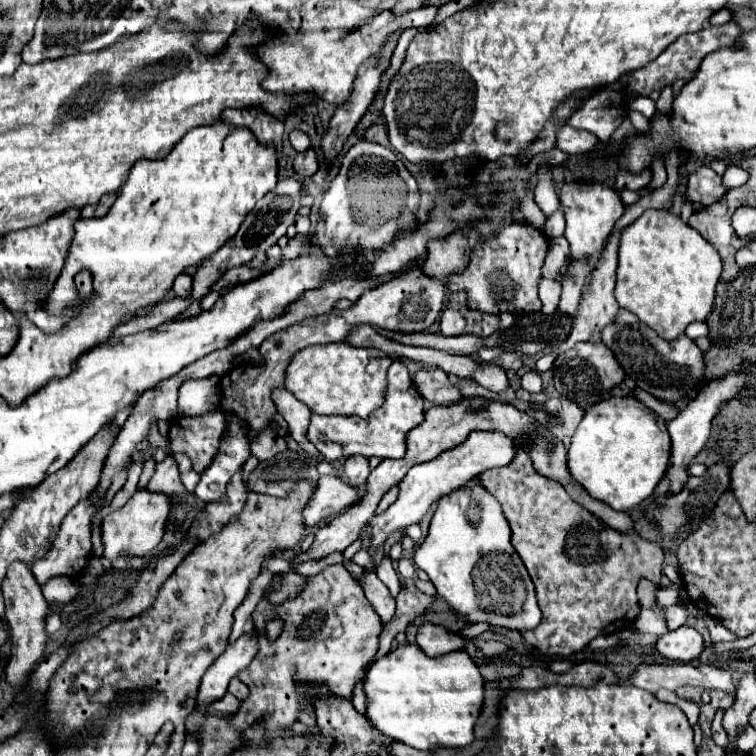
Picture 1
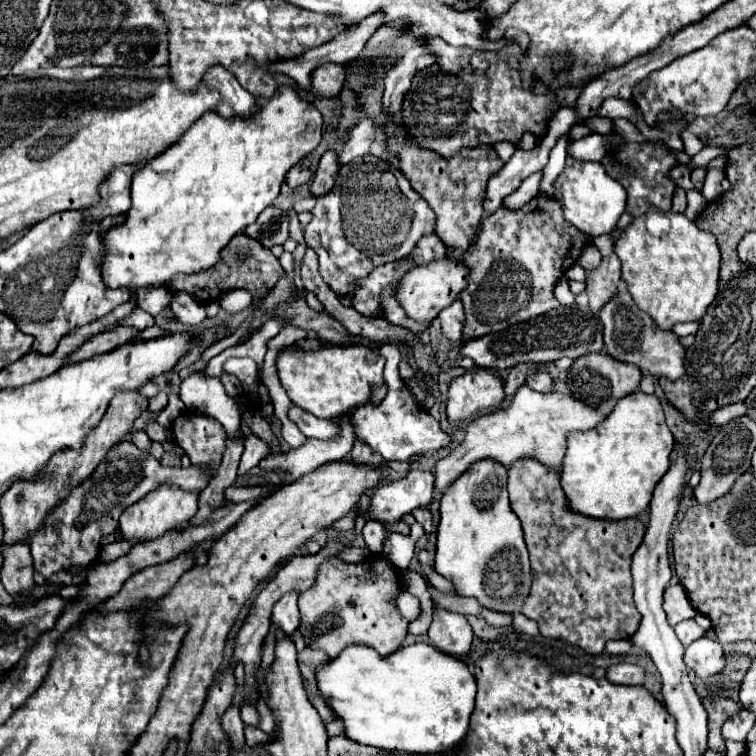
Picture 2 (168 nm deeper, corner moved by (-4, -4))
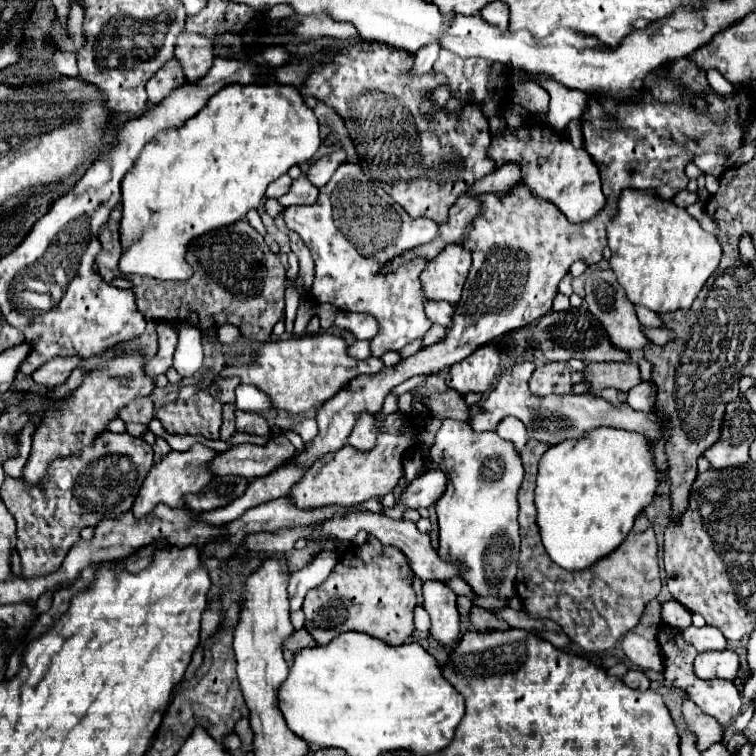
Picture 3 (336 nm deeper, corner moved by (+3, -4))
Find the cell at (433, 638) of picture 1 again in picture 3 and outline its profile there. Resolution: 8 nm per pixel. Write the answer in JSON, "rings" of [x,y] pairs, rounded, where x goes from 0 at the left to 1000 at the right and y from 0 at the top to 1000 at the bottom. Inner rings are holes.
{"rings":[[[582,767],[558,770],[561,807],[569,812],[569,841],[582,852],[603,852],[608,844],[608,820],[603,807],[603,786]]]}

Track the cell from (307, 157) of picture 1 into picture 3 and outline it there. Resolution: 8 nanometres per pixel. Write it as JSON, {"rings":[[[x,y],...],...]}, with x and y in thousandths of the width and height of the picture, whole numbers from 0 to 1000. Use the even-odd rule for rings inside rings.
{"rings":[[[373,230],[368,238],[362,238],[354,251],[352,251],[352,262],[370,262],[376,259],[386,246],[386,235],[381,230]]]}

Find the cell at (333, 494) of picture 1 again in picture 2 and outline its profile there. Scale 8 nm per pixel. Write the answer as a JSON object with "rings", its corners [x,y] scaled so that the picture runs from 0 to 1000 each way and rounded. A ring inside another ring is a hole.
{"rings":[[[544,622],[538,630],[520,640],[509,640],[491,656],[491,672],[471,685],[470,700],[478,705],[489,687],[522,690],[536,680],[544,680],[554,669],[565,669],[573,661],[575,632],[565,622]]]}

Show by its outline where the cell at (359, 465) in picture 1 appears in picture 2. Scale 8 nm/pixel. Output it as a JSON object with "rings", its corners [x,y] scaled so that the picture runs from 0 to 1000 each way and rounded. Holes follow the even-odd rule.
{"rings":[[[478,585],[467,587],[462,606],[472,614],[485,614],[485,616],[504,616],[507,614],[507,606],[501,601],[493,601],[493,595],[488,595],[488,590],[478,590]]]}

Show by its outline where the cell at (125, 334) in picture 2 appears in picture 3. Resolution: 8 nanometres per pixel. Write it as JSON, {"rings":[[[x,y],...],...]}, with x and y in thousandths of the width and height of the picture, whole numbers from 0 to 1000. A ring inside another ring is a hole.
{"rings":[[[95,471],[95,474],[71,474],[66,479],[61,479],[58,484],[53,484],[42,500],[48,508],[53,511],[63,511],[63,513],[71,513],[71,511],[79,511],[87,505],[87,500],[93,497],[93,492],[108,479],[106,471]]]}

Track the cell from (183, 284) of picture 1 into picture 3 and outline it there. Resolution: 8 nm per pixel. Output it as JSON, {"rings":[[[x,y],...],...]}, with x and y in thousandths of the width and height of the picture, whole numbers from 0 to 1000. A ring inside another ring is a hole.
{"rings":[[[235,426],[235,460],[230,468],[230,487],[241,500],[259,497],[270,476],[265,437],[249,426]]]}

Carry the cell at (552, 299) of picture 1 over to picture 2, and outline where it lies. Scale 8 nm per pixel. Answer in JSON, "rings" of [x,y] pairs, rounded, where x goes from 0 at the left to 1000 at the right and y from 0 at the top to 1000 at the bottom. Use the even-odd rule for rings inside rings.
{"rings":[[[742,368],[742,370],[739,370],[739,376],[734,378],[734,394],[737,394],[745,405],[758,405],[761,392],[758,392],[758,389],[755,389],[755,384],[753,384],[750,368]]]}

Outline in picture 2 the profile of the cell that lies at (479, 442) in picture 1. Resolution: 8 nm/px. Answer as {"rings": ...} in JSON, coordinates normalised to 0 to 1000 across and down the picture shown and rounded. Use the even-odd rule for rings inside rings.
{"rings":[[[689,511],[671,540],[655,542],[639,553],[628,553],[618,563],[615,582],[607,587],[607,593],[602,593],[591,606],[578,611],[573,622],[578,653],[586,653],[591,643],[599,638],[599,632],[604,632],[604,627],[612,627],[615,622],[620,622],[626,611],[636,606],[652,606],[665,616],[676,616],[689,603],[708,606],[721,616],[742,624],[742,608],[750,593],[747,574],[755,569],[779,569],[790,563],[795,556],[800,556],[800,548],[795,542],[782,540],[763,526],[747,524],[742,519],[716,521],[702,516],[700,511]]]}

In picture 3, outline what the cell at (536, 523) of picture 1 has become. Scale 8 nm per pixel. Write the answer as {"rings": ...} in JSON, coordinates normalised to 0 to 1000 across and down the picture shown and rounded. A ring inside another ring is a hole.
{"rings":[[[667,553],[659,561],[656,574],[680,587],[680,595],[688,601],[693,616],[693,635],[685,648],[690,722],[683,765],[683,783],[690,794],[690,810],[709,820],[735,823],[746,833],[746,839],[775,862],[810,857],[844,825],[854,796],[868,791],[876,775],[868,738],[870,720],[862,693],[852,680],[844,680],[839,698],[833,701],[828,714],[812,730],[794,738],[791,743],[786,743],[786,749],[778,749],[770,757],[754,757],[735,749],[733,743],[728,743],[728,735],[717,722],[706,669],[712,611],[728,590],[701,579],[696,563],[685,553]]]}

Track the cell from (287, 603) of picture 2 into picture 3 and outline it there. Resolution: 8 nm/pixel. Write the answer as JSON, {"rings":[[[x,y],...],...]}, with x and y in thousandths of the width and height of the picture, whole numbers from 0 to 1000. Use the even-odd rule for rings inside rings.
{"rings":[[[426,728],[407,749],[402,749],[399,754],[384,759],[384,770],[381,770],[384,810],[397,807],[405,783],[418,778],[423,770],[429,770],[429,765],[434,765],[434,759],[442,751],[444,741],[447,741],[447,730],[444,728],[437,728],[437,730]]]}

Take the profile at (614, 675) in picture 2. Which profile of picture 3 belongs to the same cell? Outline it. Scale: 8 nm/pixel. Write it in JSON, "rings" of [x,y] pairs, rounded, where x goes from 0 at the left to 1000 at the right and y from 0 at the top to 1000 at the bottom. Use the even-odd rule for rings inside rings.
{"rings":[[[831,886],[825,894],[823,894],[823,902],[828,902],[828,907],[833,910],[844,910],[844,913],[854,913],[860,907],[860,899],[852,889],[847,886]]]}

